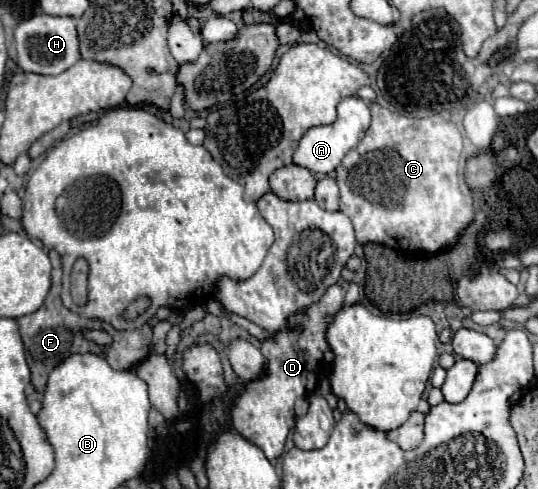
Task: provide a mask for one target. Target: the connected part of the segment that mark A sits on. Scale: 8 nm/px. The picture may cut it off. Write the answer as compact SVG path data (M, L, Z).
M358 96L344 98L338 104L338 118L336 118L334 124L310 128L302 136L302 140L300 140L300 144L298 144L296 152L294 152L294 164L304 166L314 174L316 172L330 174L342 162L342 158L364 138L368 126L370 126L370 108L368 108L368 104Z

